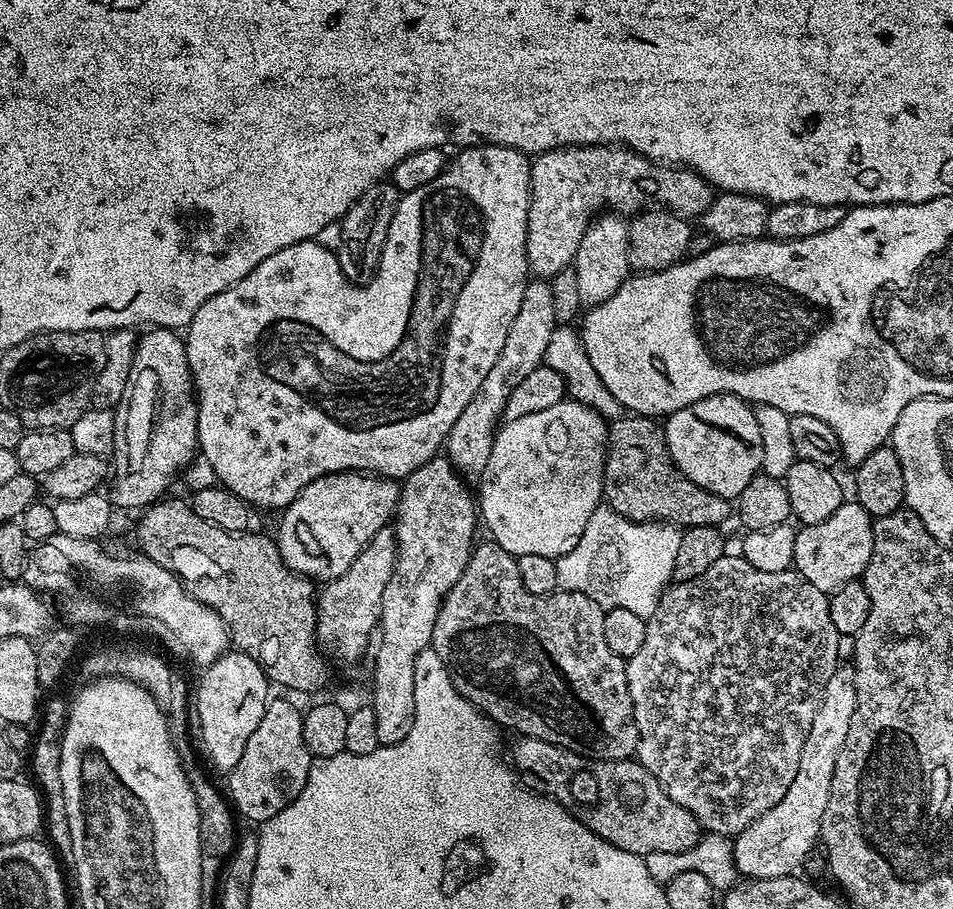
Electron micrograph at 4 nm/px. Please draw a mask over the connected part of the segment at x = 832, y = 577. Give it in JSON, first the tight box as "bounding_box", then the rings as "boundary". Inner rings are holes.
{"bounding_box":[794,502,874,594],"boundary":[[[846,502],[842,506],[838,506],[838,510],[834,510],[834,514],[830,514],[830,518],[826,518],[822,522],[803,525],[794,538],[795,571],[799,572],[802,578],[806,578],[806,582],[810,582],[810,586],[818,586],[818,590],[829,594],[838,591],[846,582],[860,580],[870,562],[870,554],[874,550],[873,519],[874,517],[861,504]]]}

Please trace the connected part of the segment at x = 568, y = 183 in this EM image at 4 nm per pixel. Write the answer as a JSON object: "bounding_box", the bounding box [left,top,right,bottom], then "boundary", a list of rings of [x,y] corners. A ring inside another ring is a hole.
{"bounding_box":[526,144,714,278],"boundary":[[[577,144],[570,148],[552,148],[548,152],[541,152],[531,161],[532,173],[530,174],[530,198],[528,199],[528,225],[526,226],[526,258],[531,275],[536,278],[551,278],[556,276],[562,269],[569,267],[575,261],[578,254],[578,246],[582,242],[582,234],[586,234],[588,225],[592,223],[597,214],[607,210],[612,214],[619,214],[625,218],[633,214],[639,214],[645,210],[667,210],[677,213],[685,218],[699,218],[706,210],[710,210],[710,202],[714,195],[714,189],[703,176],[693,172],[691,168],[683,166],[669,166],[667,164],[655,164],[647,160],[642,154],[625,148],[623,144]]]}

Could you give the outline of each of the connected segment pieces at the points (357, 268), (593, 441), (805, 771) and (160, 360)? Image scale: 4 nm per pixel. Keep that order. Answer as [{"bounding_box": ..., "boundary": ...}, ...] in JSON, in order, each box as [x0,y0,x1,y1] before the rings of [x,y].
[{"bounding_box":[334,182,402,285],"boundary":[[[377,182],[367,190],[353,204],[340,221],[340,241],[334,244],[334,251],[338,258],[338,266],[342,274],[352,284],[361,285],[372,279],[380,267],[380,255],[390,230],[390,222],[394,218],[394,210],[402,199],[400,191],[391,182]]]},{"bounding_box":[476,398,607,560],"boundary":[[[568,398],[549,409],[505,421],[497,429],[491,456],[479,473],[480,486],[476,488],[481,521],[496,544],[514,557],[541,555],[555,560],[573,549],[591,514],[603,501],[607,425],[607,420],[590,406]]]},{"bounding_box":[732,663,858,880],"boundary":[[[837,663],[834,674],[830,674],[830,682],[826,682],[818,714],[814,714],[810,734],[806,734],[798,774],[794,774],[790,790],[786,790],[778,806],[770,806],[762,818],[750,822],[750,826],[737,832],[732,840],[733,861],[741,877],[760,880],[799,873],[812,847],[817,847],[822,814],[826,814],[826,802],[830,802],[834,762],[838,762],[846,734],[850,734],[850,718],[854,718],[854,710],[858,706],[856,670],[851,663],[844,663]]]},{"bounding_box":[110,326,198,510],"boundary":[[[152,326],[147,329],[145,336],[141,335],[136,342],[134,350],[134,362],[130,366],[130,382],[126,382],[126,391],[122,393],[119,404],[114,409],[114,442],[112,443],[111,463],[114,465],[114,475],[111,477],[112,492],[110,491],[110,499],[117,509],[120,508],[136,508],[135,510],[143,510],[149,504],[155,504],[157,500],[165,495],[164,492],[176,480],[176,475],[183,473],[185,469],[191,465],[194,457],[198,452],[196,443],[196,406],[197,399],[194,395],[194,385],[192,383],[192,367],[188,365],[188,355],[184,349],[184,340],[181,339],[173,329]]]}]

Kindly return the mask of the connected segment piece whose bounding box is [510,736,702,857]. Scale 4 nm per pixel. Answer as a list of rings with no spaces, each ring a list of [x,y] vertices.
[[[520,736],[512,744],[510,764],[521,777],[529,776],[533,780],[531,781],[533,785],[541,784],[536,786],[543,789],[553,800],[557,800],[571,816],[581,820],[593,834],[618,846],[618,850],[626,850],[630,854],[643,857],[663,851],[680,852],[690,850],[702,837],[698,818],[694,818],[694,814],[690,814],[686,806],[678,806],[678,802],[674,802],[670,794],[666,794],[658,778],[654,778],[650,770],[640,765],[639,759],[591,760],[588,756],[578,754],[574,750],[554,746],[554,742],[546,742],[533,736]]]

